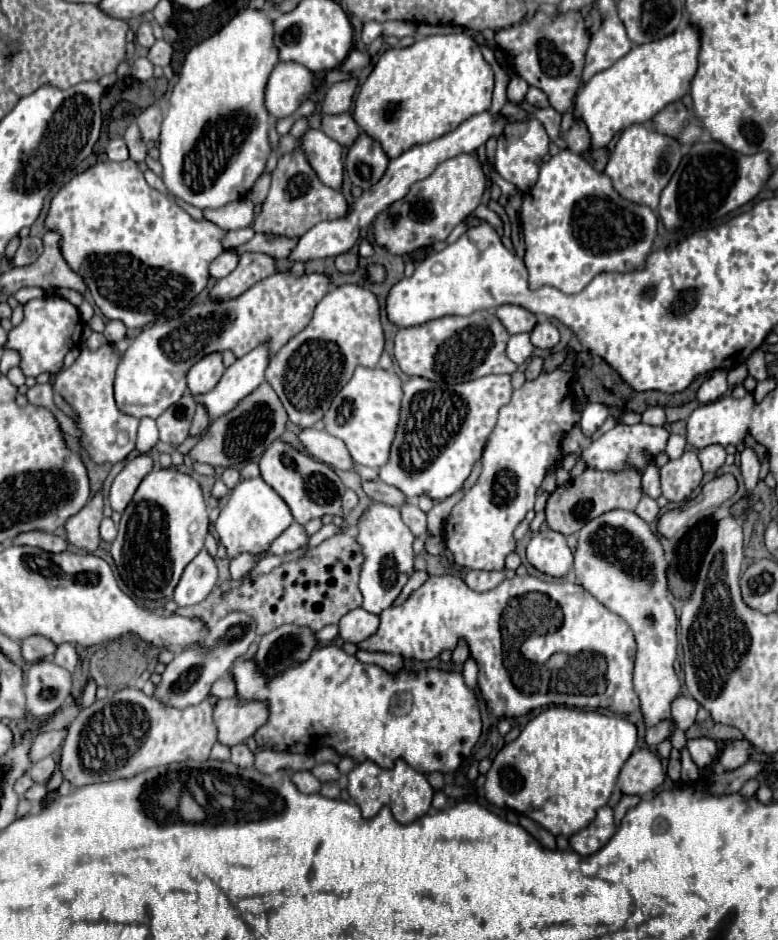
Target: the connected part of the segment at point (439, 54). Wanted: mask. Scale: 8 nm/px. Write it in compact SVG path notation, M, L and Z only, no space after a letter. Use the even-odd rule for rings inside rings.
M427 36L417 40L409 48L391 48L385 54L381 54L373 72L359 90L353 118L357 126L365 134L371 134L371 138L375 138L383 146L383 152L393 160L399 154L407 152L411 146L431 142L431 138L441 138L473 114L489 110L495 84L493 78L495 76L491 66L483 60L481 50L471 36Z

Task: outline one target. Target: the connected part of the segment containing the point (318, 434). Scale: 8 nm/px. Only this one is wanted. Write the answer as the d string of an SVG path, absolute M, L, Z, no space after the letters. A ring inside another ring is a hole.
M303 428L303 430L299 430L297 438L303 444L303 448L307 450L307 454L313 456L315 460L319 460L331 468L339 468L339 470L353 468L353 460L349 456L343 440L327 434L325 430Z

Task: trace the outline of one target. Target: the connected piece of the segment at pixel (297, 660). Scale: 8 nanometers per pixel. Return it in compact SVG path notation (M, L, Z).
M283 624L259 640L259 650L253 658L257 670L267 678L283 674L283 670L307 662L319 646L315 630L295 624Z

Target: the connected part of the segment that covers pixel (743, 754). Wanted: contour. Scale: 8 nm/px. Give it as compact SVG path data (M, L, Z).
M737 740L737 742L729 742L725 746L725 750L719 754L719 766L723 766L725 770L735 770L739 766L743 766L749 760L749 754L753 752L753 746L747 740Z

